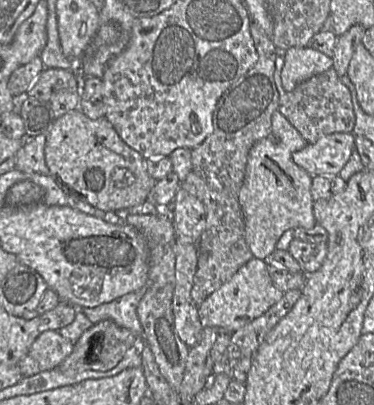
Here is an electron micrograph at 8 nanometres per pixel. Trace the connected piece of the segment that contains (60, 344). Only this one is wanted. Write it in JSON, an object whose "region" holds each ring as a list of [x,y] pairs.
{"region":[[[46,330],[42,332],[32,343],[30,356],[39,364],[40,371],[56,369],[68,357],[74,347],[74,343],[63,337],[58,330]]]}

